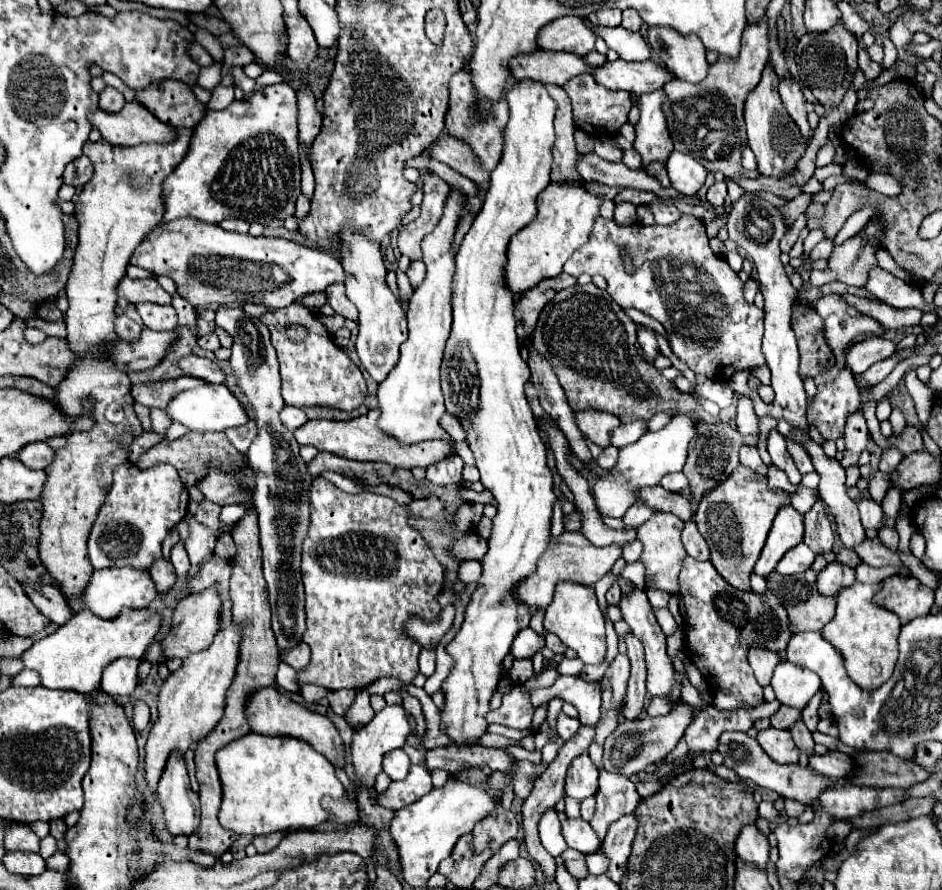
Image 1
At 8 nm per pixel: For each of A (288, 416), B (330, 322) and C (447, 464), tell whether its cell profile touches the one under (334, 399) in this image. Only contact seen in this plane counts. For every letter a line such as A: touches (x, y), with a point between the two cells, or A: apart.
A: touches (295, 406)
B: touches (324, 324)
C: apart

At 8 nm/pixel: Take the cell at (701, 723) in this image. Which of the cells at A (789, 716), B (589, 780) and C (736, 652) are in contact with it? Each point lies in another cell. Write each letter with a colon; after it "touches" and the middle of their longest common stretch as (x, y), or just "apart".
A: touches (774, 712)
B: apart
C: touches (736, 708)

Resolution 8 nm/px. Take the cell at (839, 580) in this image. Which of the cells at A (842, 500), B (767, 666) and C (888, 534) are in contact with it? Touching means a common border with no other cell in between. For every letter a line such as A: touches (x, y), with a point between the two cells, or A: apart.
A: apart
B: apart
C: apart

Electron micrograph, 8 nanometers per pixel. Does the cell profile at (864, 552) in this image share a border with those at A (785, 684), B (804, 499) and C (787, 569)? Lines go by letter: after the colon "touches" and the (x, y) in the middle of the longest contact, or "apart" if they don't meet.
A: apart
B: apart
C: apart

